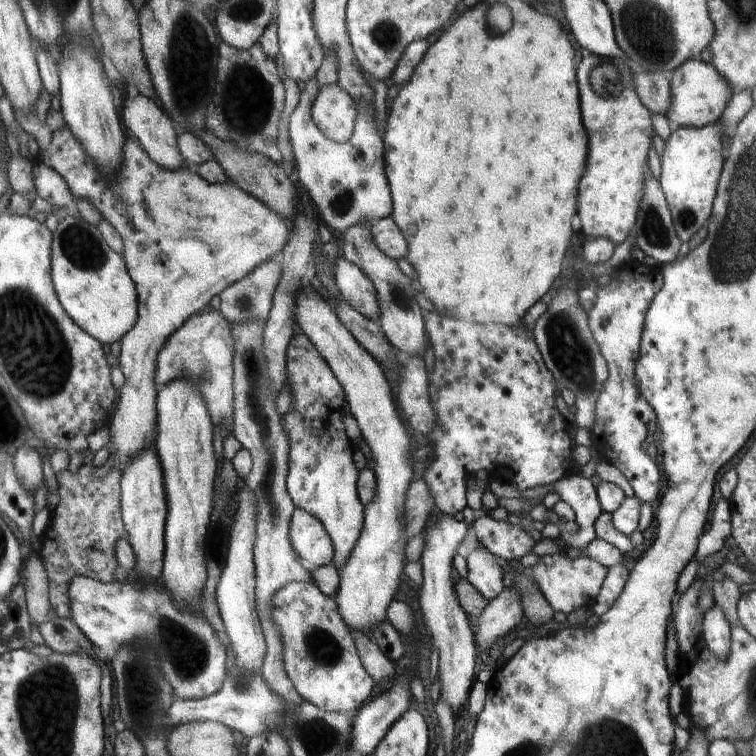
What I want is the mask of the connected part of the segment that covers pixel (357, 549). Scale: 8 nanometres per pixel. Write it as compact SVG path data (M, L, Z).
M311 286L296 294L294 318L341 382L350 413L376 462L377 491L374 500L366 506L366 524L361 540L353 548L350 559L339 569L340 586L335 597L337 604L342 604L342 616L350 620L346 626L372 636L372 626L386 621L386 608L398 592L400 576L406 564L406 494L414 478L414 468L410 464L410 434L396 410L390 384L378 362L368 356L368 351L362 348L357 337L352 338L350 329L338 320L330 304Z

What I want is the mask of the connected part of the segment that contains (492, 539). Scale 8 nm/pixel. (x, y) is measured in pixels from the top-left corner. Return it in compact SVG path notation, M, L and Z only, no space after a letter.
M478 514L474 528L482 547L507 562L519 560L536 545L521 525L495 521L489 516Z

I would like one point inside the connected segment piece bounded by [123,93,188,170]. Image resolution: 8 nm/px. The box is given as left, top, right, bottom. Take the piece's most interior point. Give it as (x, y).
(149, 121)

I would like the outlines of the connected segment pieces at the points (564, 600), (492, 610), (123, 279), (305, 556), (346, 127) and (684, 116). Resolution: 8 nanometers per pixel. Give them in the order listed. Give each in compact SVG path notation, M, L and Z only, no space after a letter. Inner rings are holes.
M562 554L546 555L539 560L537 565L527 570L535 583L542 591L544 598L550 603L553 610L570 614L576 608L593 605L597 596L604 586L604 578L608 578L609 570L595 560L590 560L586 556L562 556Z
M512 585L496 598L489 601L489 606L478 617L475 640L480 650L490 650L498 638L511 632L524 617L522 608L523 597Z
M68 215L60 220L53 242L53 277L58 298L74 322L104 344L122 342L141 315L137 281L130 274L124 253L116 252L99 227Z
M297 508L289 528L289 537L294 552L310 569L333 562L333 541L326 532L325 525L306 510Z
M338 85L319 88L313 102L313 121L317 127L338 144L344 144L354 134L357 107L345 89Z
M694 58L682 63L673 70L670 84L673 107L667 119L673 127L702 128L716 123L725 111L726 105L734 92L732 86L722 78L721 73L710 63Z

